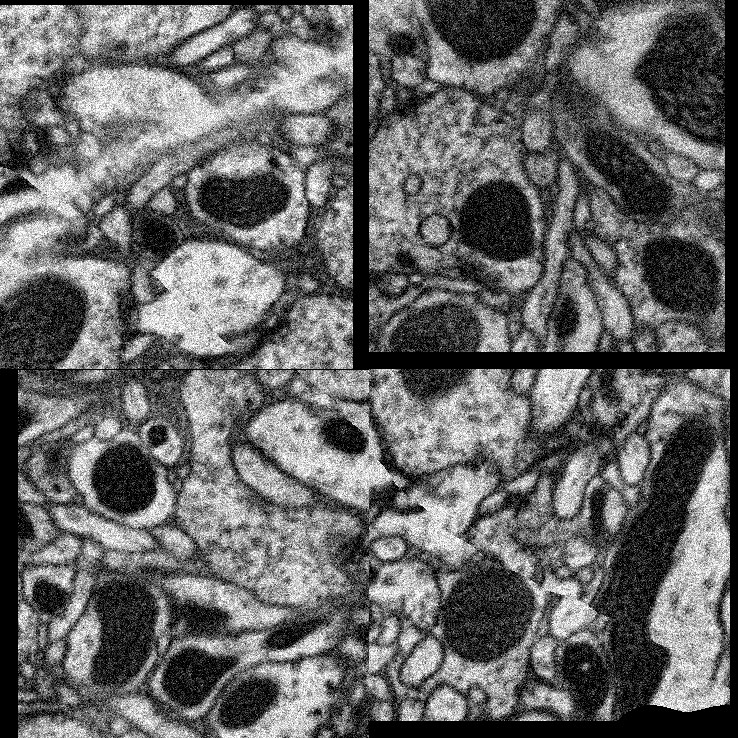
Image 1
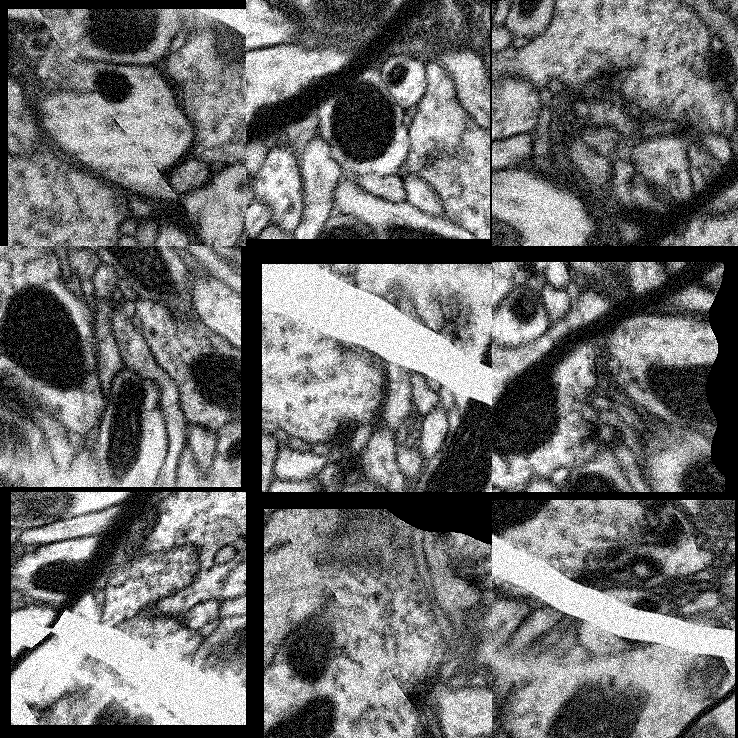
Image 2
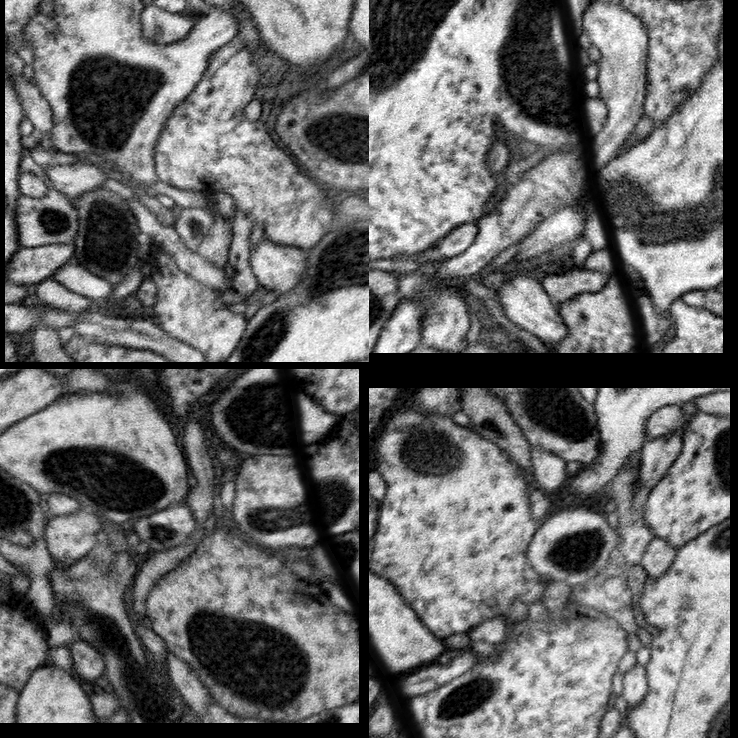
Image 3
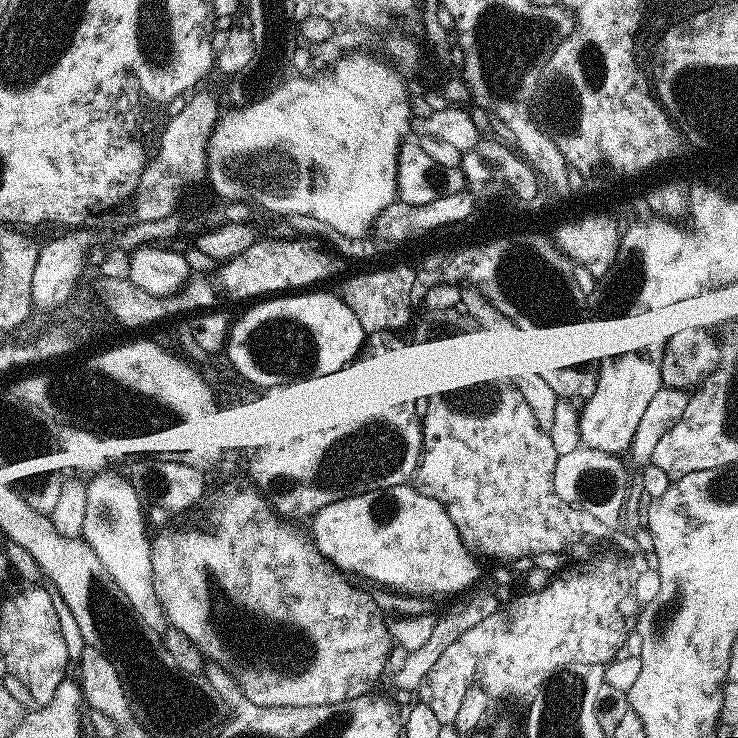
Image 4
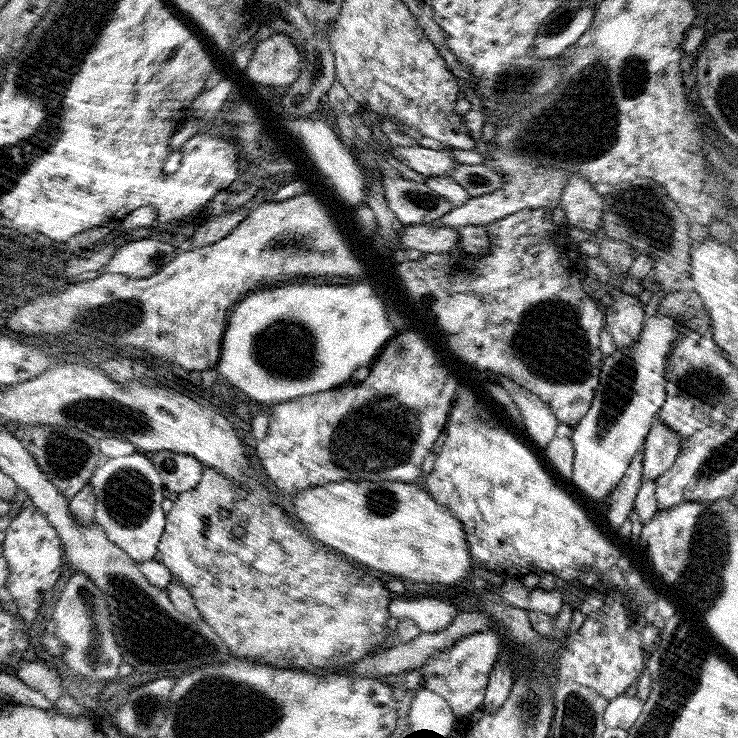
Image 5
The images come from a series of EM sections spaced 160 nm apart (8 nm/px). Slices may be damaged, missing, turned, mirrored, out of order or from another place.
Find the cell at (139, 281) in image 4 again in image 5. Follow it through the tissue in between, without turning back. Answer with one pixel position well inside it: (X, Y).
(141, 258)

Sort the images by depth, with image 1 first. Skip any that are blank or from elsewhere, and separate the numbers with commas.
1, 2, 5, 4, 3

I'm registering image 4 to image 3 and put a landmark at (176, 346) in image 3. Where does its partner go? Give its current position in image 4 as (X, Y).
(549, 241)

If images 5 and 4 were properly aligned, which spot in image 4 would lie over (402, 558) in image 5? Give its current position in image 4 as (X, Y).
(395, 570)

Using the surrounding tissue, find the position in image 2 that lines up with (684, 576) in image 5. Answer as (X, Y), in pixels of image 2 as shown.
(491, 341)

